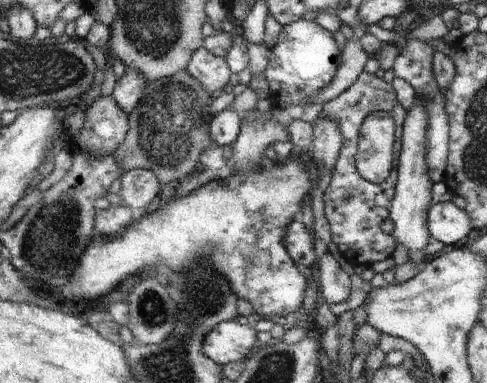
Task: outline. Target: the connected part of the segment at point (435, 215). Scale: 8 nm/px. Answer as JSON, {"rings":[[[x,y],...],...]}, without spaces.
{"rings":[[[451,201],[429,205],[426,227],[430,236],[445,246],[461,240],[471,230],[465,211],[455,207]]]}

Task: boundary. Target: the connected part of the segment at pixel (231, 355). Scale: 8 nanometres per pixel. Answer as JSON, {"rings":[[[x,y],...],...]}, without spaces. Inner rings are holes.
{"rings":[[[227,321],[217,324],[203,336],[203,356],[214,361],[215,364],[224,364],[241,361],[249,354],[255,344],[255,330],[248,325]]]}

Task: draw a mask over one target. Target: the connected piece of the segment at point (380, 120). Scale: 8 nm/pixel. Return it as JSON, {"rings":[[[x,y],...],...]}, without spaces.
{"rings":[[[383,111],[371,113],[363,119],[357,135],[354,167],[367,182],[383,182],[391,170],[393,127]]]}

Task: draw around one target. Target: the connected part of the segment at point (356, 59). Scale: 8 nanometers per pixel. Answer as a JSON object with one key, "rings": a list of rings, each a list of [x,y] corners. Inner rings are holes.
{"rings":[[[354,36],[345,40],[341,52],[341,62],[335,71],[333,80],[321,88],[319,92],[315,92],[307,103],[317,104],[319,102],[327,102],[335,98],[341,91],[345,90],[363,70],[363,65],[369,57],[359,46],[357,38]]]}

